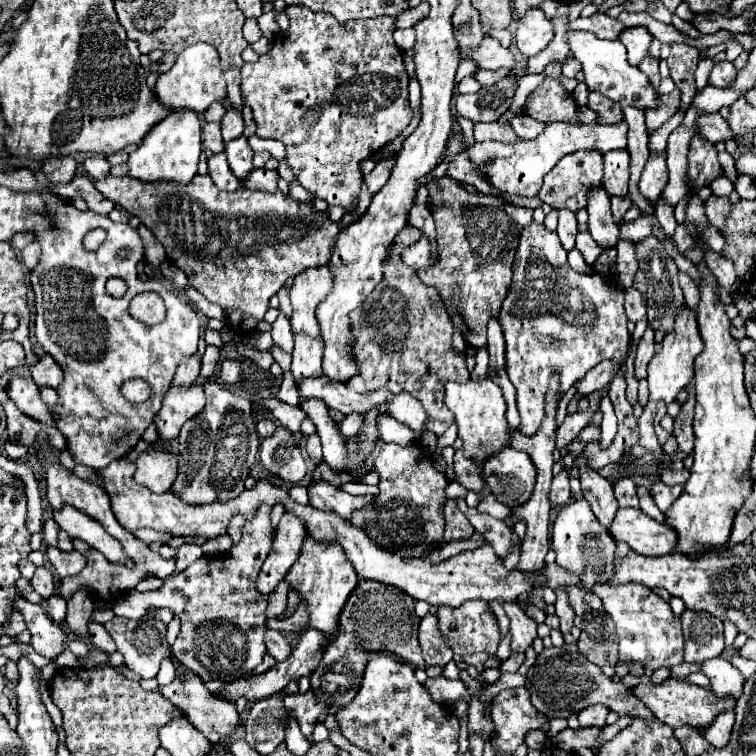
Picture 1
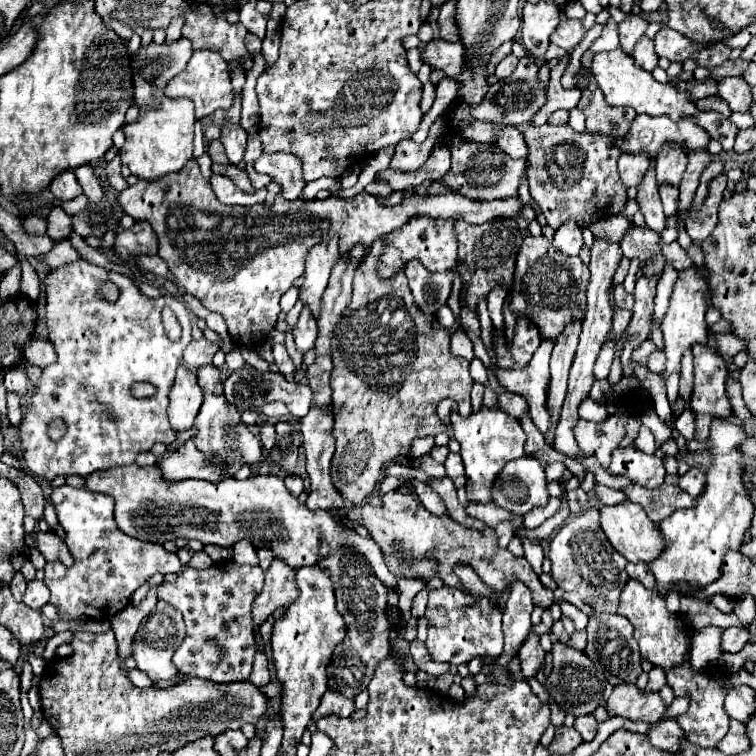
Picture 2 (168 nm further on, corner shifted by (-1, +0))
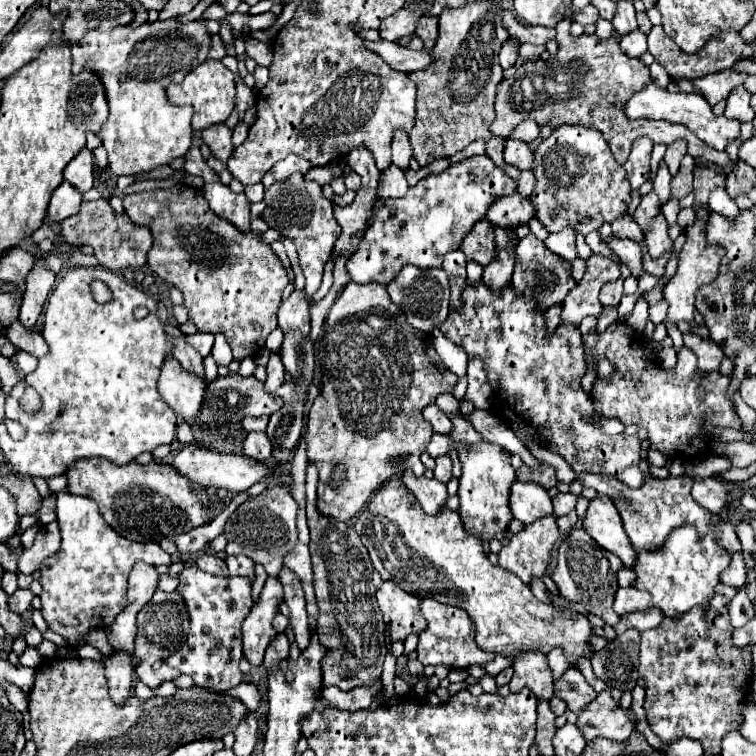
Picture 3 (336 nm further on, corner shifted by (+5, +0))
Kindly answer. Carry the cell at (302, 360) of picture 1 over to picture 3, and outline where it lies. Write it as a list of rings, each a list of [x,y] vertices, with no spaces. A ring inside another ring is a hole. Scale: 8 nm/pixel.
[[[291,292],[279,306],[279,328],[283,332],[301,330],[301,334],[309,334],[309,302],[305,292]]]

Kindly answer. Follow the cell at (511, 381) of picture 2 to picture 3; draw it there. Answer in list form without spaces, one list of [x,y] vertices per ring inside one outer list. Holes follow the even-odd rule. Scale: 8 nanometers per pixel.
[[[561,304],[557,306],[551,306],[547,312],[545,312],[545,320],[547,320],[547,330],[555,330],[557,324],[561,322]]]

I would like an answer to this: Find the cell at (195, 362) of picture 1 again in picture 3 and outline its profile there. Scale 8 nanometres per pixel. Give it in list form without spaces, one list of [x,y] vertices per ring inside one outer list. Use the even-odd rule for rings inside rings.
[[[197,332],[197,334],[193,334],[193,336],[187,336],[187,342],[189,342],[201,356],[209,356],[209,354],[211,354],[213,340],[215,340],[213,334],[203,334],[203,332]]]

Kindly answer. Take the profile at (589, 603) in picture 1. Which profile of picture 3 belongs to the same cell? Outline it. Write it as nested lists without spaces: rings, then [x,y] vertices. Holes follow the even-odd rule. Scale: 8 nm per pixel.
[[[627,630],[623,636],[617,636],[611,644],[607,644],[605,650],[595,652],[591,664],[597,678],[611,688],[631,692],[639,680],[639,640],[641,634],[637,630]]]

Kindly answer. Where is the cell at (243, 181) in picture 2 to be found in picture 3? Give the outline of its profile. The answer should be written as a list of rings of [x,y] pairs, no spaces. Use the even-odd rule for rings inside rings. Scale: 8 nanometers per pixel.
[[[191,146],[189,154],[185,154],[183,158],[185,158],[185,164],[183,164],[185,172],[189,172],[193,176],[201,176],[205,182],[217,182],[219,180],[219,176],[203,160],[203,156],[201,156],[201,152],[199,152],[197,146]]]

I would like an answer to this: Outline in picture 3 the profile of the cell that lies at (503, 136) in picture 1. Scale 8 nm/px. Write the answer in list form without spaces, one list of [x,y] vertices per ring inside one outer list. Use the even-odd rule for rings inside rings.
[[[507,140],[505,142],[505,162],[517,166],[519,170],[531,170],[533,168],[533,150],[525,142]]]

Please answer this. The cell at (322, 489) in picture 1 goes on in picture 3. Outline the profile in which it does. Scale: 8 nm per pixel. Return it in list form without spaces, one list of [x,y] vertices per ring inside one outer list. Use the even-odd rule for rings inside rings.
[[[389,480],[375,492],[355,518],[355,530],[361,534],[371,562],[383,580],[393,580],[413,596],[435,598],[437,602],[467,610],[481,650],[515,660],[525,652],[549,654],[553,648],[561,648],[571,668],[577,668],[579,658],[591,660],[589,640],[593,626],[587,618],[573,614],[573,620],[569,620],[555,606],[539,602],[531,588],[513,572],[489,562],[481,540],[467,534],[455,510],[443,506],[437,516],[425,514],[401,480]]]

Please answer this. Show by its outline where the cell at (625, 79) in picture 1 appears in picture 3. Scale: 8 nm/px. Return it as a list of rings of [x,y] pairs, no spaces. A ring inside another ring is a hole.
[[[649,84],[639,94],[635,94],[629,102],[625,102],[625,112],[631,120],[649,118],[649,120],[665,120],[671,124],[683,124],[697,138],[701,138],[707,146],[711,146],[715,150],[725,150],[725,146],[731,140],[739,138],[739,126],[741,124],[737,120],[729,120],[725,116],[715,116],[709,102],[705,102],[705,98],[699,94],[683,94],[683,92],[673,94],[669,90],[657,88],[655,84]]]

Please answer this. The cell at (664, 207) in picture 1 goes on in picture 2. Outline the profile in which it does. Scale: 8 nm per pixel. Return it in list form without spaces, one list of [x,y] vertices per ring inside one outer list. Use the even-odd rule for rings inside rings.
[[[659,186],[661,202],[665,208],[667,216],[677,216],[677,206],[679,206],[679,190],[675,186]]]

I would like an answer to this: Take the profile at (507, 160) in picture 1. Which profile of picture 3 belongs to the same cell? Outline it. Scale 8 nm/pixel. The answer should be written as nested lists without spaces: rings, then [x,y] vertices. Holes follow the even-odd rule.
[[[487,154],[483,156],[469,156],[453,166],[449,166],[441,174],[429,174],[423,180],[417,182],[417,186],[409,188],[403,198],[387,198],[381,208],[373,214],[371,226],[367,228],[357,252],[347,260],[347,272],[357,284],[367,284],[367,282],[381,282],[387,286],[395,274],[405,264],[413,264],[419,268],[433,268],[433,262],[441,262],[447,252],[453,252],[461,246],[461,240],[469,234],[473,224],[481,218],[485,218],[489,206],[493,204],[495,198],[509,196],[517,190],[517,184],[511,176],[503,172],[503,168],[493,166],[487,174]]]

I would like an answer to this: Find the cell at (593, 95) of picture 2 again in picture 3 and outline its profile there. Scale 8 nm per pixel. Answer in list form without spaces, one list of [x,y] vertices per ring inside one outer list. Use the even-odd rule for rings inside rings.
[[[567,19],[561,20],[557,24],[557,28],[559,28],[559,52],[555,56],[551,56],[549,60],[527,60],[523,66],[517,68],[515,76],[503,80],[497,86],[497,102],[495,102],[497,118],[491,124],[491,132],[495,136],[507,140],[509,134],[513,132],[513,128],[523,120],[533,120],[539,126],[551,124],[553,128],[559,128],[563,124],[581,124],[581,126],[595,128],[603,134],[603,138],[607,140],[607,144],[609,144],[609,148],[619,164],[623,164],[627,160],[631,144],[641,136],[649,136],[653,142],[661,142],[661,144],[671,144],[677,138],[685,138],[689,142],[689,154],[693,158],[701,158],[701,160],[707,160],[709,164],[717,164],[727,174],[733,170],[733,160],[727,156],[727,152],[717,152],[717,150],[709,148],[695,134],[691,134],[685,126],[675,126],[675,124],[669,124],[663,120],[629,120],[625,110],[622,110],[623,104],[651,82],[649,66],[645,66],[639,58],[625,56],[619,48],[617,38],[609,38],[609,40],[597,40],[597,36],[573,38],[570,34],[570,27],[571,21]]]

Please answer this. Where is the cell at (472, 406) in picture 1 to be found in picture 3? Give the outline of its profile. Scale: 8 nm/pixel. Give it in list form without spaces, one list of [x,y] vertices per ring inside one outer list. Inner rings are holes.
[[[479,442],[473,450],[461,452],[459,460],[463,464],[463,476],[459,478],[459,514],[465,530],[483,542],[491,542],[495,534],[505,532],[513,514],[509,510],[509,486],[515,482],[515,470],[509,462],[509,452],[497,444]]]

